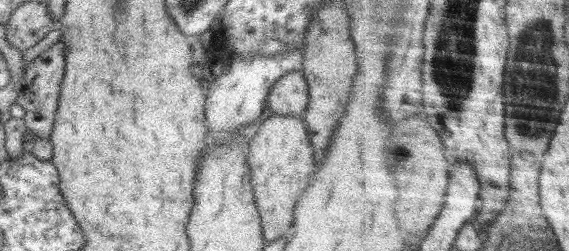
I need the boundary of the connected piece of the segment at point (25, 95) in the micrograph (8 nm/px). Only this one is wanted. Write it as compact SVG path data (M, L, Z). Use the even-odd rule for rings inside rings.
M59 42L51 46L49 50L45 50L41 56L35 58L35 61L26 68L21 95L16 100L25 111L23 120L28 131L26 139L50 138L58 110L58 98L65 64L65 43Z

